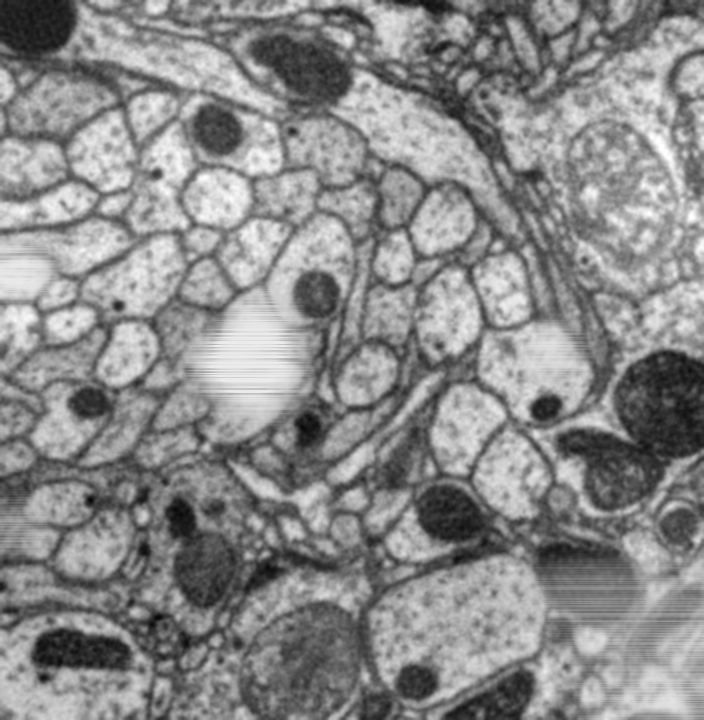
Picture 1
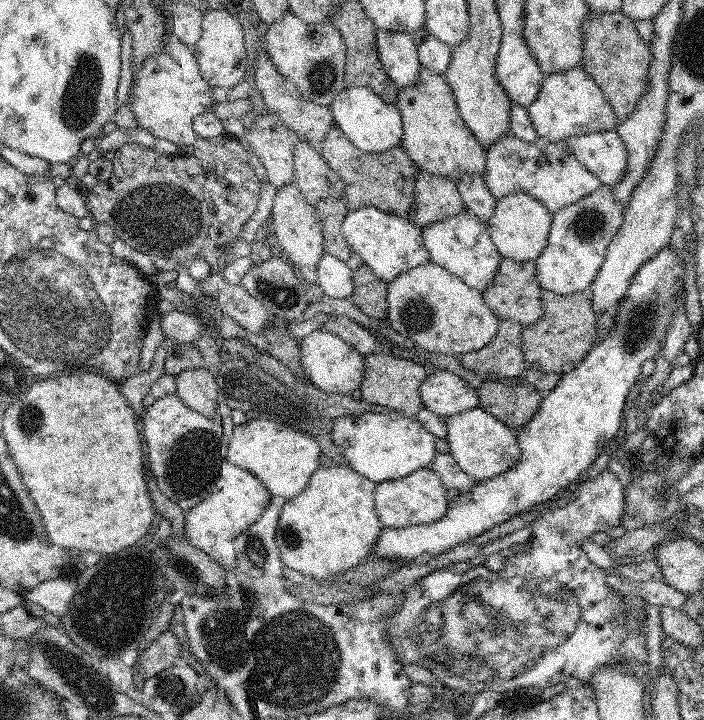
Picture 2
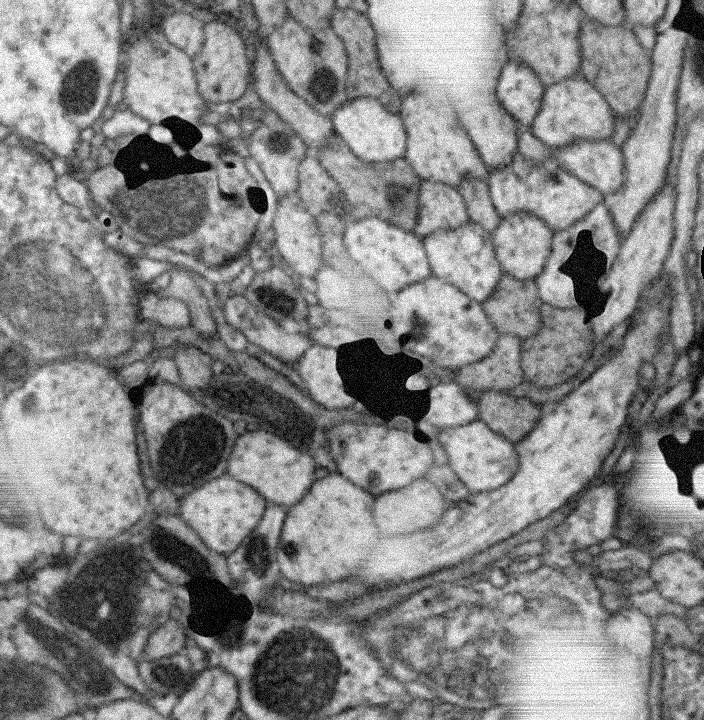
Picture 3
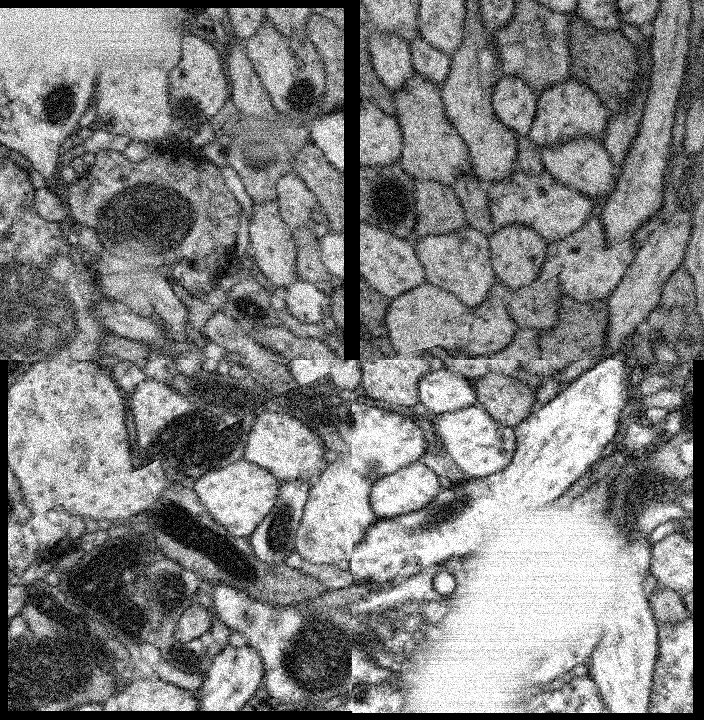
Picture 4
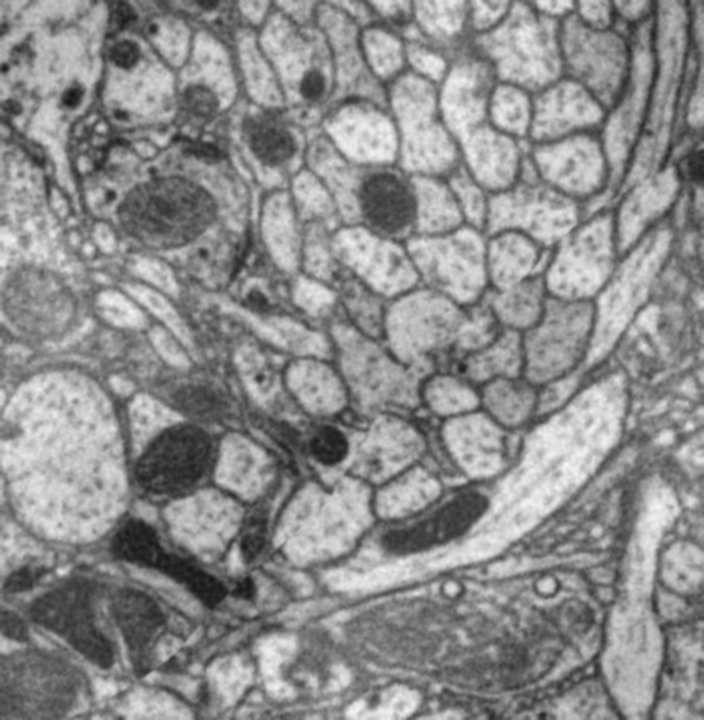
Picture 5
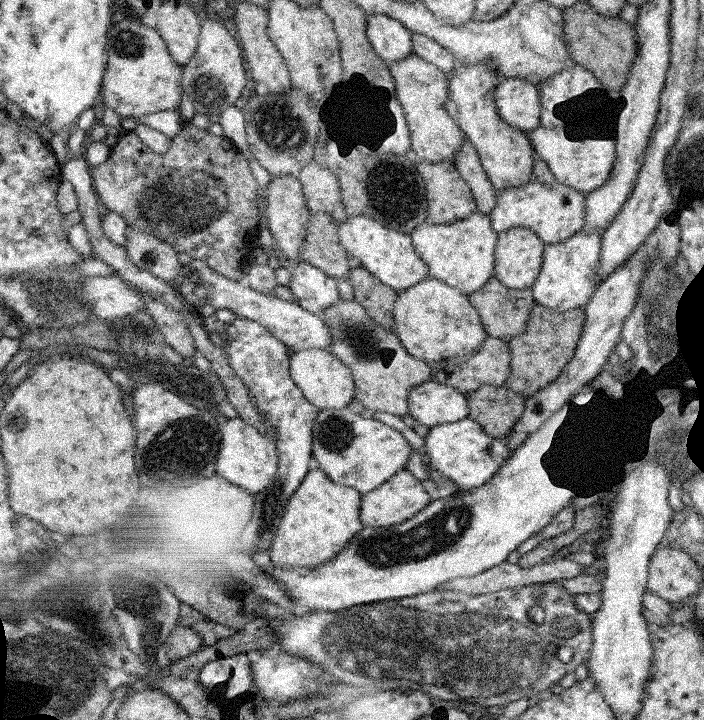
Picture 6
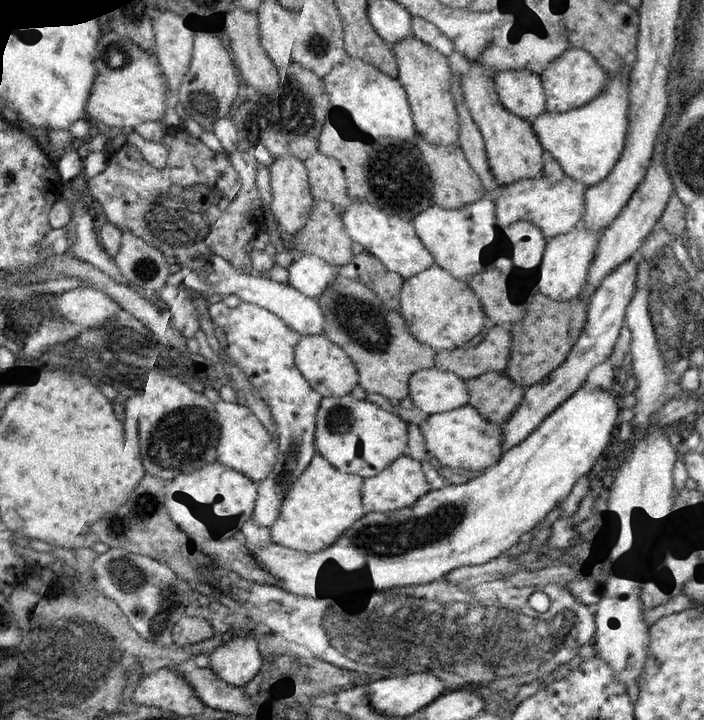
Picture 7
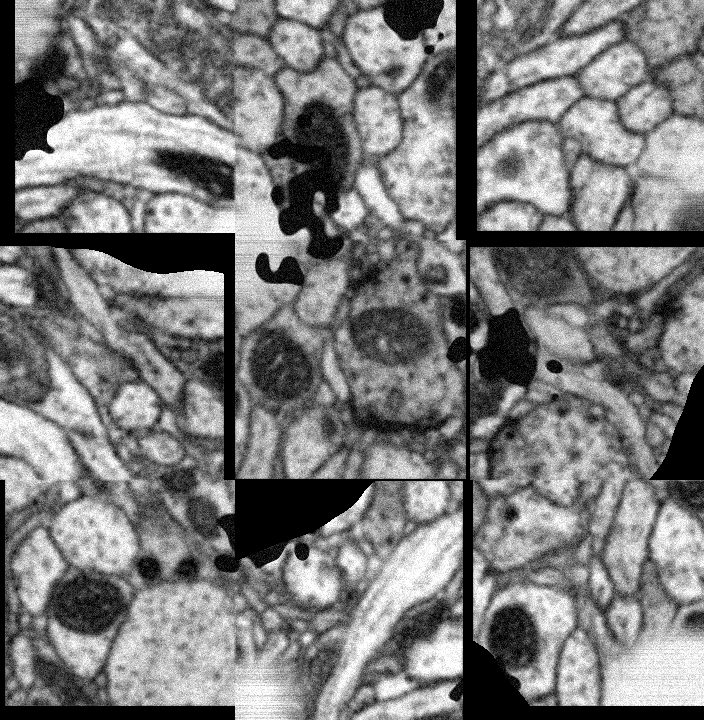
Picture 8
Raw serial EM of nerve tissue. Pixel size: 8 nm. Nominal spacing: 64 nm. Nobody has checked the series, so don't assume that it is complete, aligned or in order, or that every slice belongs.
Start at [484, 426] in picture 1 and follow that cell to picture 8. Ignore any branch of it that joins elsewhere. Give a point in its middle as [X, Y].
[37, 565]

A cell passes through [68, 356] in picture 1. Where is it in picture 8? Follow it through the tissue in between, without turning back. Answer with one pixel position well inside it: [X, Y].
[659, 610]

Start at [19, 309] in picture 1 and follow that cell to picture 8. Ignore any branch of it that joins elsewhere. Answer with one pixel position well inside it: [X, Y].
[578, 683]

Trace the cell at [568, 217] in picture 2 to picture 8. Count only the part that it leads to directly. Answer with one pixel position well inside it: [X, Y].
[611, 73]

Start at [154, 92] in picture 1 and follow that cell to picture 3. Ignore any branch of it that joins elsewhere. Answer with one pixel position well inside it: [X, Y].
[600, 164]

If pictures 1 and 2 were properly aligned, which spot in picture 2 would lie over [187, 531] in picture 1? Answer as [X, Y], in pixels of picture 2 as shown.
[191, 200]

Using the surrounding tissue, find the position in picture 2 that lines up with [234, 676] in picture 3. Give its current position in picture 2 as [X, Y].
[236, 689]

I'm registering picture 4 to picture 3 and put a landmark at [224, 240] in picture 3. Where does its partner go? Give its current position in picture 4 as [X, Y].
[203, 254]

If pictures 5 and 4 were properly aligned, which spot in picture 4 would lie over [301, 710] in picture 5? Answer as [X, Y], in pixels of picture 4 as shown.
[312, 702]

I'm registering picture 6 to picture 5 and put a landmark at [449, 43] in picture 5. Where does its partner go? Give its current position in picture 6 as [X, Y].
[458, 34]

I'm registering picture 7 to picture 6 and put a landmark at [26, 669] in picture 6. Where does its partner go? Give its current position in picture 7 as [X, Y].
[31, 656]

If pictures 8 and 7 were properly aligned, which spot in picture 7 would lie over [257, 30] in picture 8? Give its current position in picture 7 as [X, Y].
[473, 380]

